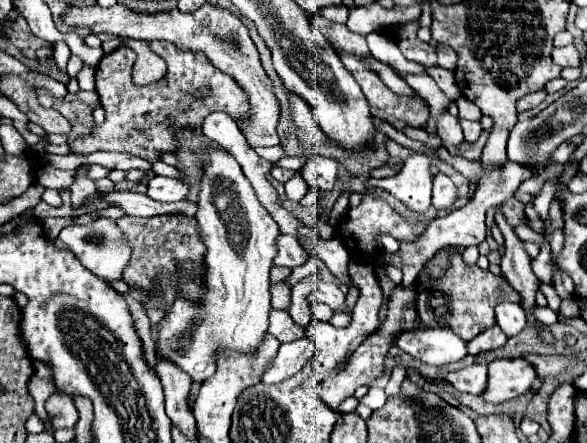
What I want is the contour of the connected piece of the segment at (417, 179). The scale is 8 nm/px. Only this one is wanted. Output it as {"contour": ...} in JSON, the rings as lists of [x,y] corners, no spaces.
{"contour":[[[412,154],[406,158],[400,174],[392,178],[375,179],[369,176],[353,178],[344,191],[365,193],[371,188],[386,190],[402,200],[414,212],[424,212],[430,206],[432,194],[432,158],[426,154]]]}

